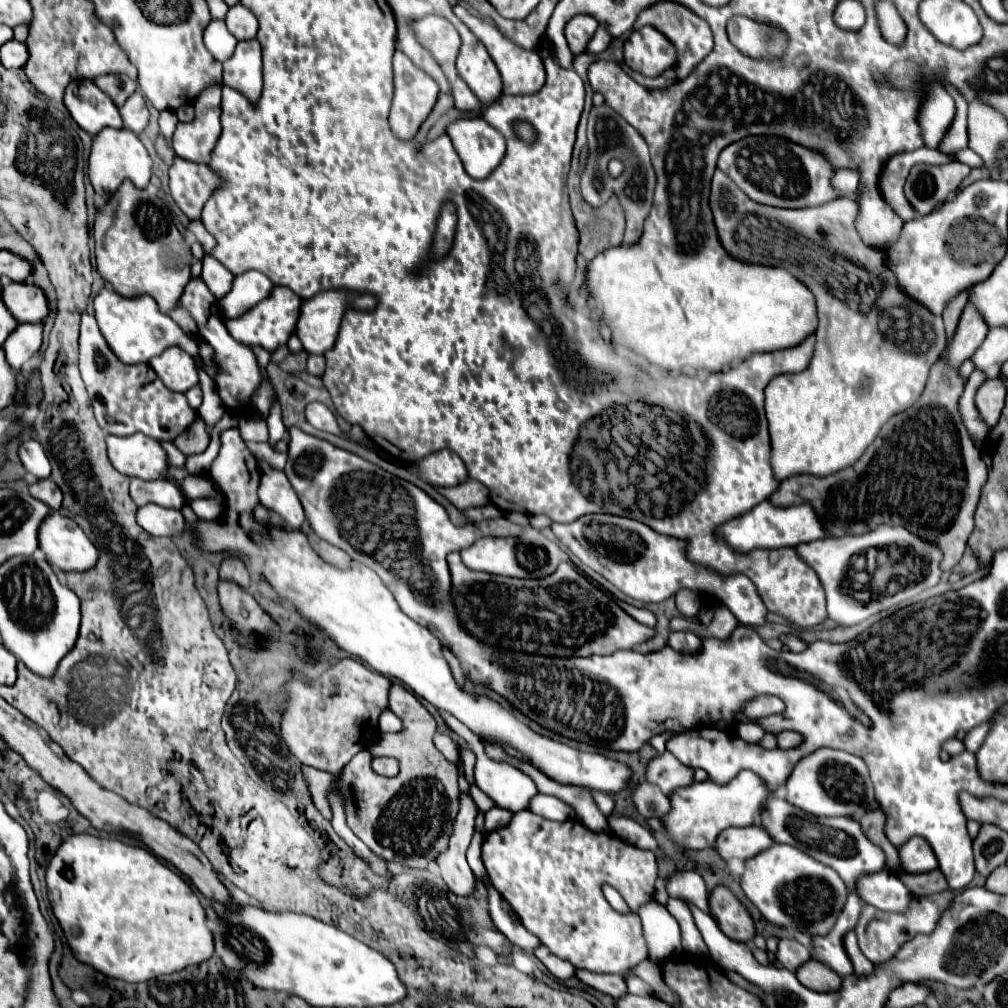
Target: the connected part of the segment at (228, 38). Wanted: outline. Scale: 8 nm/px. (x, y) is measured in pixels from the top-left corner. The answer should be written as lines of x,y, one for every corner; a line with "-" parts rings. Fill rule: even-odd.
212,20
204,32
204,44
216,60
228,60
238,40
228,32
224,20

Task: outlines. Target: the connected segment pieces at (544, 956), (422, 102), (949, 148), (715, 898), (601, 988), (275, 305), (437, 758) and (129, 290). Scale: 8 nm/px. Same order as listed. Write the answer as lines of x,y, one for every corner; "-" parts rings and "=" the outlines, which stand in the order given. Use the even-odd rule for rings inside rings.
538,946
534,950
534,956
548,968
548,972
554,976
554,978
560,978
560,980
566,980
566,978
572,978
574,976
574,968
572,964
556,958
552,952
548,952
548,948
544,946
=
402,52
394,54
394,78
396,78
396,88
394,88
394,100
392,100
392,110
390,110
390,128
400,140
412,140
428,114
432,112
440,88
438,84
420,68
416,68
=
950,86
946,90
956,100
956,108
958,108
956,118
952,122
952,128
946,132
946,136
944,136
944,140
938,148
938,150
948,154
948,152
954,152
954,150
960,150
960,148
968,146
968,132
966,132
966,102
964,102
964,98
960,96
960,92
956,92
954,86
=
716,886
710,892
710,910
728,938
736,942
748,942
754,938
756,928
750,912
726,886
=
576,970
576,978
582,980
584,984
592,986
598,992
604,992
612,998
618,998
622,994
626,994
626,982
620,974
616,976
604,976
598,972
584,972
584,970
=
276,286
266,300
262,300
258,306
254,306
252,310
248,310
244,316
228,320
226,328
242,344
246,344
246,346
258,344
258,346
264,346
266,350
274,352
278,346
282,346
282,344
288,342
292,330
296,328
298,314
300,314
300,304
302,304
302,300
290,288
=
398,682
396,684
392,684
392,688
390,688
390,710
404,722
404,730
402,732
397,733
396,735
380,735
378,740
368,745
368,750
362,750
362,752
358,752
352,760
350,760
350,764
346,764
344,768
342,768
342,772
340,772
340,776
332,776
330,772
322,772
322,770
316,770
316,768
308,768
308,766
302,766
302,772
304,772
304,776
306,776
306,780
308,780
308,784
310,784
310,794
312,794
312,798
314,798
314,804
316,804
316,808
320,810
320,814
324,816
324,818
328,818
328,820
332,820
332,808
330,808
330,800
328,800
328,794
330,792
340,792
340,796
342,796
342,802
344,802
344,814
346,814
346,824
350,826
350,830
372,850
372,852
376,852
376,856
380,856
380,858
384,858
386,862
396,862
396,864
406,864
406,866
412,866
412,868
426,868
428,864
430,864
430,860
434,860
446,846
448,846
448,830
450,830
450,820
456,816
456,812
459,809
459,794
460,789
458,785
458,768
456,764
452,764
450,760
446,760
438,750
436,750
436,746
434,746
434,742
432,742
432,736
434,736
434,732
436,732
436,720
430,716
430,712
420,704
420,700
416,700
416,696
412,694
412,692
408,692
404,686
400,686
-
373,757
393,757
399,761
400,764
400,772
398,772
397,776
394,778
382,778
382,776
378,776
378,774
374,774
372,772
372,766
370,766
370,762
372,762
=
124,182
104,210
96,214
94,238
98,272
120,296
134,298
148,294
164,314
178,306
182,290
190,282
192,252
184,246
168,208
156,194
150,196
146,190

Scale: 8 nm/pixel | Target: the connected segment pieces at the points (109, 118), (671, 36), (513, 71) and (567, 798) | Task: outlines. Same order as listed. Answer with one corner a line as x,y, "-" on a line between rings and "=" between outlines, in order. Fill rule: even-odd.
76,80
66,88
64,104
82,130
96,136
102,128
124,128
116,104
94,80
=
660,2
660,4
654,4
654,6
646,8
638,16
634,28
642,28
646,24
652,24
656,30
660,30
664,36
668,36
668,40
672,40
672,44
676,44
678,60
676,60
674,72
676,72
678,80
680,78
686,78
700,64
700,60
704,60
708,56
708,52
712,52
712,46
714,44
712,44
712,30
710,30
710,26
704,24
704,20
700,20
696,14
692,14
690,10
686,10
680,4
=
456,4
452,6
454,14
478,36
478,40
486,46
488,54
492,56
492,60
496,62
500,74
502,74
502,82
504,82
504,94
532,94
532,92
538,92
542,86
544,86
544,80
546,78
536,78
536,52
532,50
524,50
520,48
518,44
512,44
512,40
508,40
506,36
502,36
502,32
490,24
490,22
484,22
480,20
478,16
470,14
462,4
=
484,744
488,756
492,760
504,760
504,762
510,762
514,764
516,768
520,768
522,772
526,772
528,776
532,776
532,780
536,782
538,786
538,792
542,794
550,794
550,796
556,796
560,800
564,800
566,804
570,804
578,816
578,820
586,826
586,828
592,828
592,832
608,832
608,824
606,824
606,816
598,810
598,806
594,804
590,792
586,788
580,788
580,786
568,786
568,784
560,784
560,782
554,782
550,780
548,776
544,776
540,770
536,770
534,766
526,764
526,762
518,762
516,758
508,756
502,748
494,746
494,744

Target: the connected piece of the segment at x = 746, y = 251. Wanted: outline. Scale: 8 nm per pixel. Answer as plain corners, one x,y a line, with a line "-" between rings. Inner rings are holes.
716,170
712,178
710,206
720,242
734,258
750,264
782,266
806,284
818,302
820,324
816,330
814,356
808,368
796,374
780,374
766,386
766,418
770,426
772,468
776,478
786,480
794,474
828,476
836,470
852,466
872,444
880,428
920,398
926,386
928,370
946,346
942,318
928,312
928,308
922,308
916,300
902,292
884,250
870,248
860,240
860,234
854,228
858,216
858,206
854,202
846,202
842,198
824,206
800,210
764,206
744,196
728,174
-
814,362
822,368
814,368

